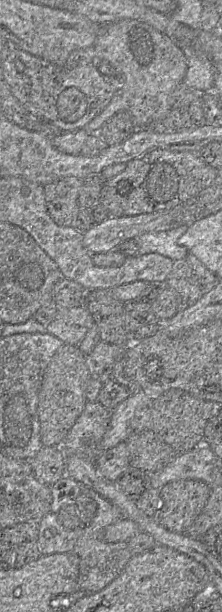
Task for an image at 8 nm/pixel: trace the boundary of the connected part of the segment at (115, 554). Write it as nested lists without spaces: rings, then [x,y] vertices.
[[[82,487],[82,494],[95,501],[97,510],[90,523],[82,525],[83,532],[77,540],[72,553],[79,558],[78,588],[86,593],[95,593],[105,588],[119,576],[133,555],[128,548],[127,542],[108,543],[103,540],[103,531],[109,525],[123,518],[121,511],[90,488]]]

